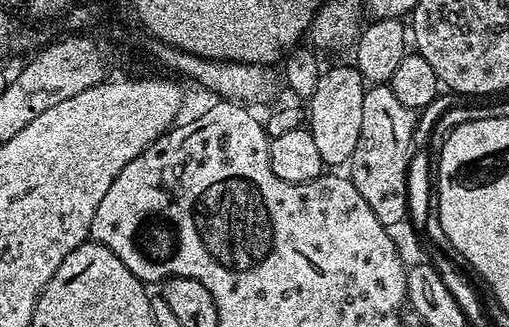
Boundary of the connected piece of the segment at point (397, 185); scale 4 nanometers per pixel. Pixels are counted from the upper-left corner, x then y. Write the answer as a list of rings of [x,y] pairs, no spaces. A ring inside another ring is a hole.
[[[368,86],[361,112],[361,137],[357,137],[357,149],[353,149],[349,160],[349,178],[357,193],[365,197],[365,205],[373,209],[373,217],[388,229],[395,229],[408,218],[406,175],[416,142],[416,120],[416,112],[401,105],[390,86]]]

